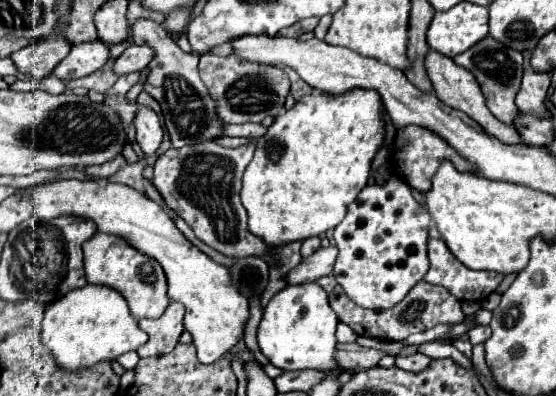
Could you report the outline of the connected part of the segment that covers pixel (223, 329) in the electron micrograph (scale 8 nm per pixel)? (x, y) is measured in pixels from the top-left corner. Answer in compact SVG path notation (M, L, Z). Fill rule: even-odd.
M60 179L20 189L18 193L32 201L34 217L56 219L62 215L74 215L90 219L96 223L98 231L118 235L140 253L154 257L168 277L170 301L178 301L186 307L184 327L192 335L192 343L196 345L198 359L202 363L218 361L244 335L244 325L250 317L248 299L242 297L228 281L228 269L214 263L206 253L190 243L176 223L144 193L110 181L102 187L96 179Z

